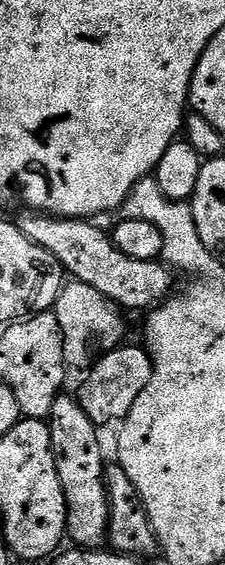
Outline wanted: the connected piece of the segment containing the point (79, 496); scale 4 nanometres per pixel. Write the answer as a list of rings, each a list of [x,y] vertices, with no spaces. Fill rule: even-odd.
[[[68,393],[56,397],[50,418],[50,441],[54,449],[54,465],[58,465],[58,481],[62,481],[62,493],[66,497],[66,532],[80,549],[100,549],[108,538],[108,501],[104,486],[104,451],[100,448],[100,439],[96,436],[97,424],[80,407],[75,398]]]

